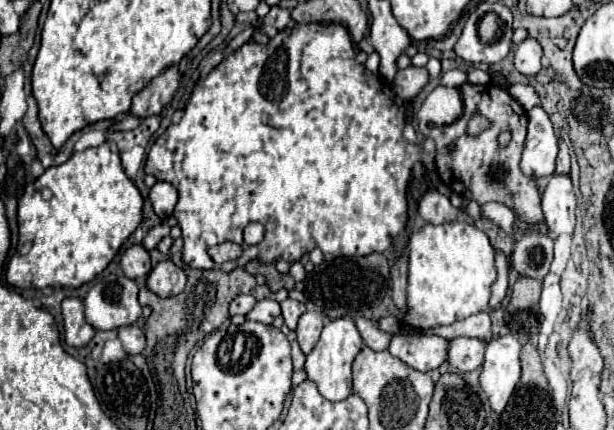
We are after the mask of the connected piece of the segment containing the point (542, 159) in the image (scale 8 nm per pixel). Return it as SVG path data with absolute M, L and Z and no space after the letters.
M541 107L527 111L529 127L521 153L521 171L529 177L549 177L555 173L557 135L547 113Z

